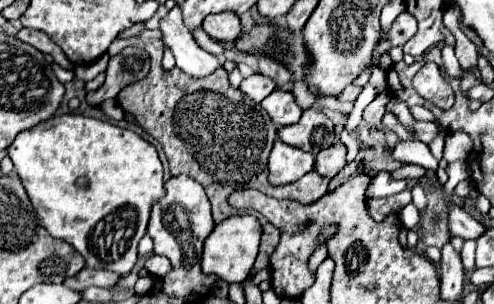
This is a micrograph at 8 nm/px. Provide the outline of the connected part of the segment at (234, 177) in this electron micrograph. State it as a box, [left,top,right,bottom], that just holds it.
[108,29,330,223]

